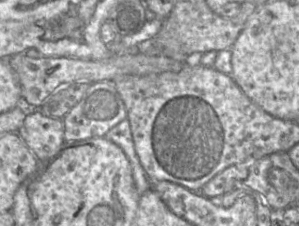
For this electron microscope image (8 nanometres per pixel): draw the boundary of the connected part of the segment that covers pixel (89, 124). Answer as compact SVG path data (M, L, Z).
M114 82L92 83L81 100L62 118L64 140L75 142L94 137L104 137L111 128L126 118L127 111Z

